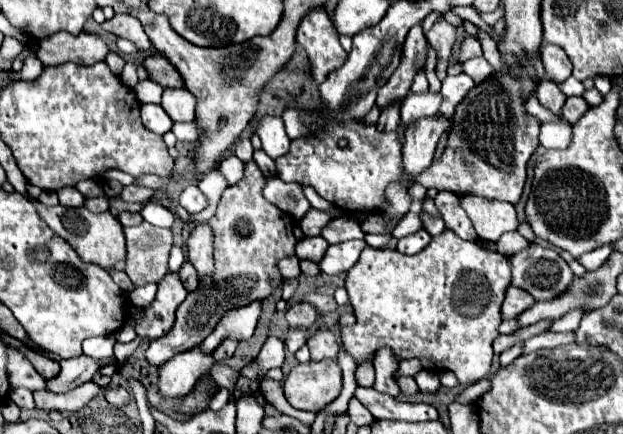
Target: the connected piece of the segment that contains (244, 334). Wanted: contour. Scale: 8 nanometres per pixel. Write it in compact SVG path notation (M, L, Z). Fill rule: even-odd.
M251 302L249 306L241 306L241 310L229 310L221 322L217 322L213 334L205 338L201 348L211 354L225 338L233 340L249 340L253 336L253 330L257 326L261 314L261 302Z

